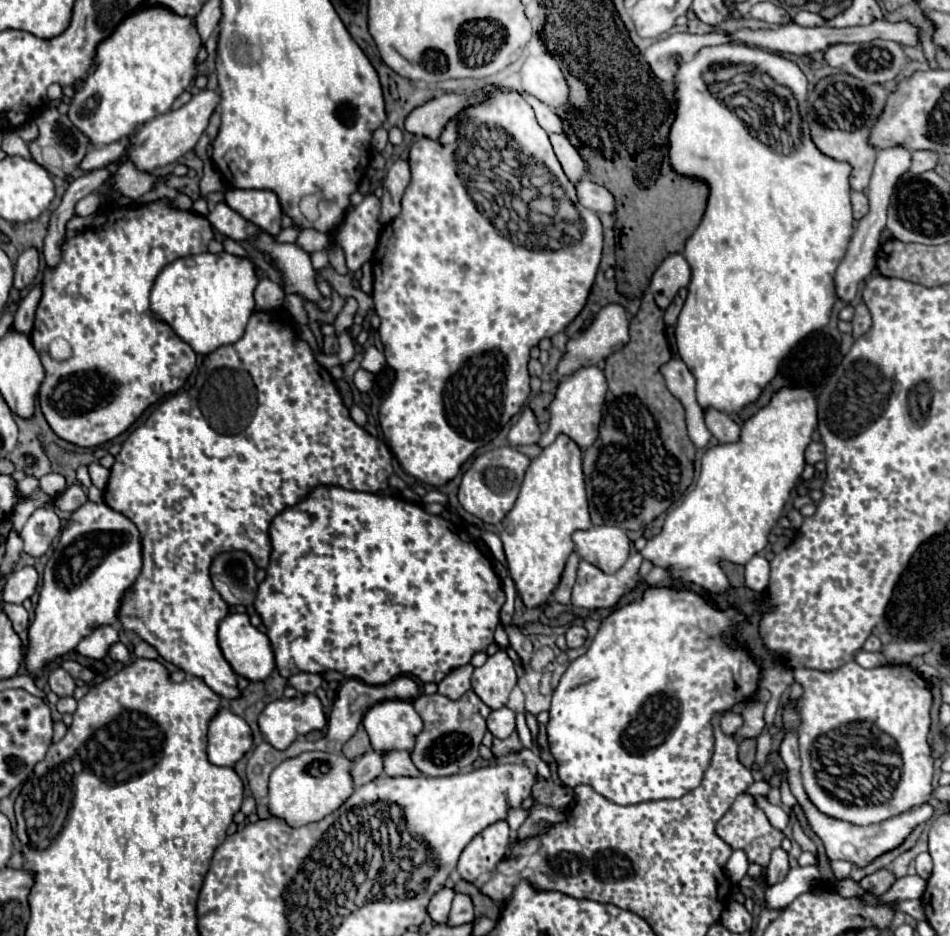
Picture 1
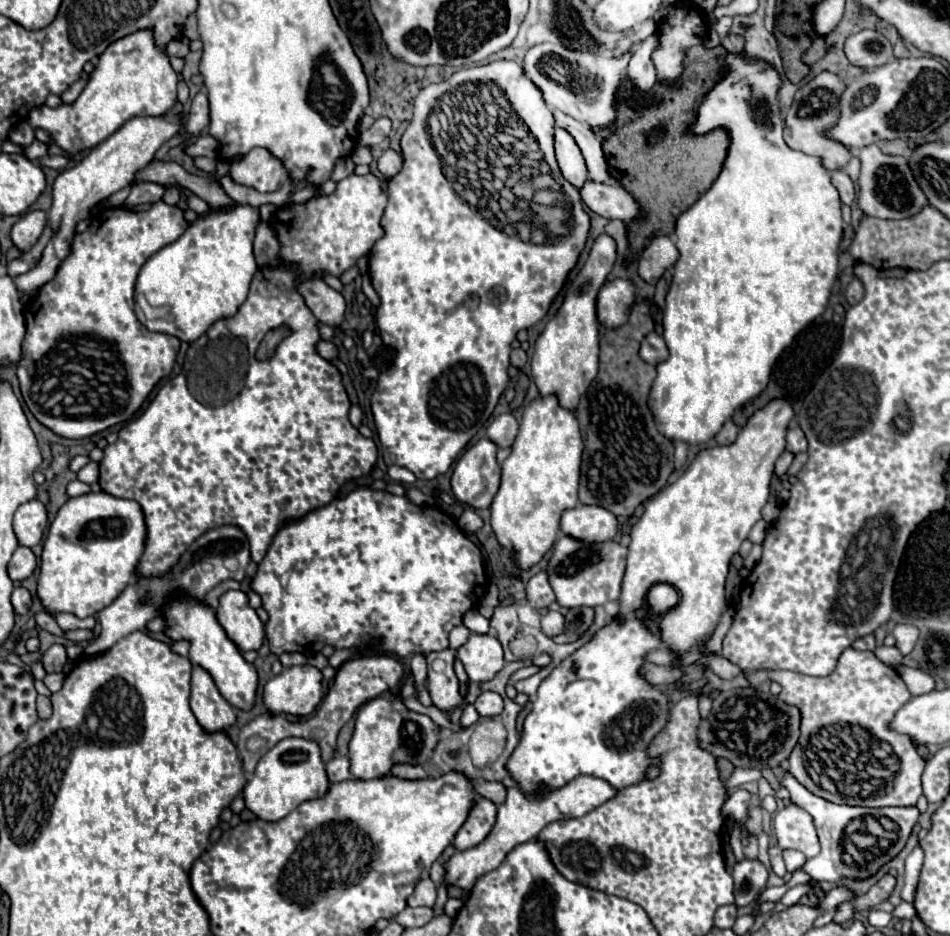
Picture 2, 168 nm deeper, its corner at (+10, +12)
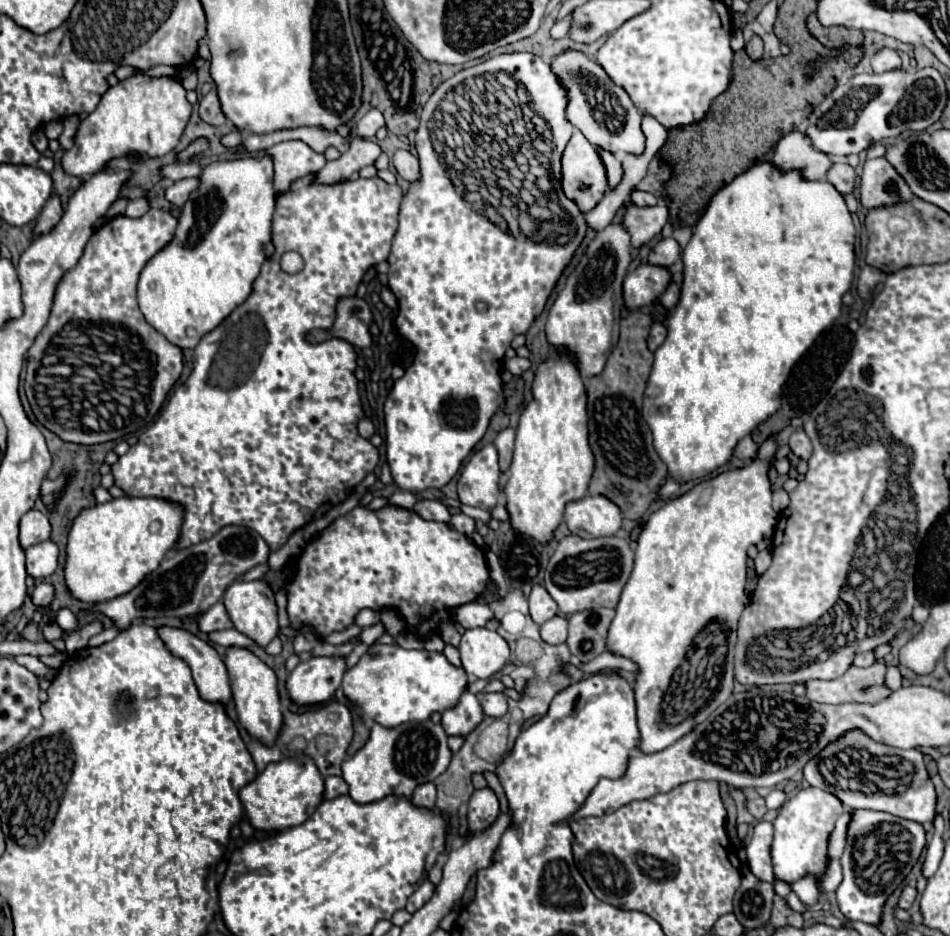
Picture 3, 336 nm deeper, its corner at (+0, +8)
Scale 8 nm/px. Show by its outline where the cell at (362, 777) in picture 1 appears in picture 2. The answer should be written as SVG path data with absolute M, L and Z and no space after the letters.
M338 756L334 760L330 760L326 764L326 774L328 774L328 780L330 782L344 782L350 778L350 772L348 772L348 758L344 756Z

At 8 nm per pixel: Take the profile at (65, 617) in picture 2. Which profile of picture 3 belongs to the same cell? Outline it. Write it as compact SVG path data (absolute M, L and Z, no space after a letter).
M58 610L58 616L56 616L56 622L60 624L62 630L66 632L74 632L78 628L78 618L70 612L70 610Z

